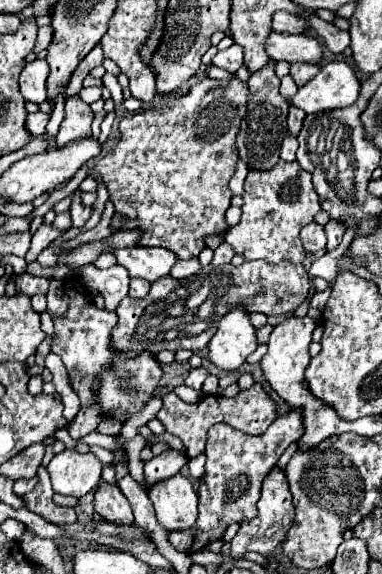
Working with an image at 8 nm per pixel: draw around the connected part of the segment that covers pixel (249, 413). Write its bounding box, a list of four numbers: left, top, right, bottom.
[156,383,278,459]

